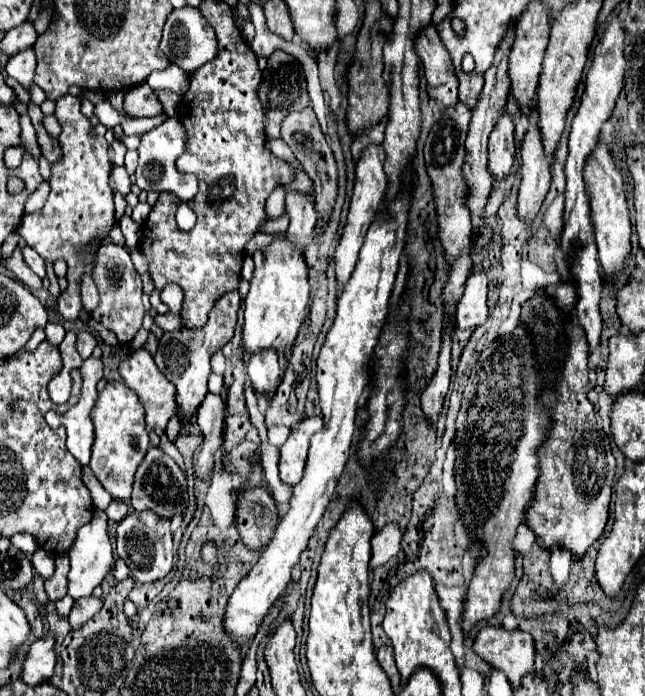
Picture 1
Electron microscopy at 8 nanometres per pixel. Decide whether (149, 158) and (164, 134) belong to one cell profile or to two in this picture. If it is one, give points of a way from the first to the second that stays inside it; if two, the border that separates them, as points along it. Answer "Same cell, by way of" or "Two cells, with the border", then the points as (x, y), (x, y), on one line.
Same cell, by way of (161, 146)

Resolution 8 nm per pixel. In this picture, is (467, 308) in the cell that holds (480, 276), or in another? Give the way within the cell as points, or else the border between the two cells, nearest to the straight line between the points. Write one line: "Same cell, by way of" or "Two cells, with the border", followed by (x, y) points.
Same cell, by way of (475, 292)

